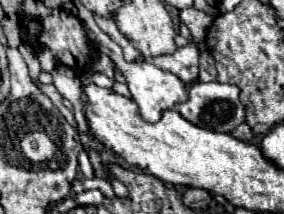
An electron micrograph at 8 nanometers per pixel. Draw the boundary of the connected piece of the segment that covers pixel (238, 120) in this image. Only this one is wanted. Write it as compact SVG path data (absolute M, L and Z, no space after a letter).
M195 81L189 87L189 97L173 109L197 127L231 133L245 121L245 107L239 101L239 87L229 83Z

